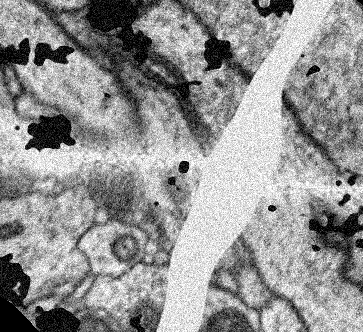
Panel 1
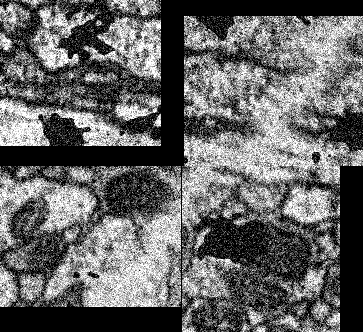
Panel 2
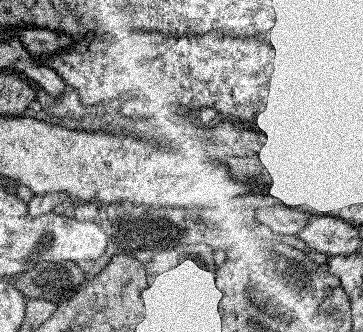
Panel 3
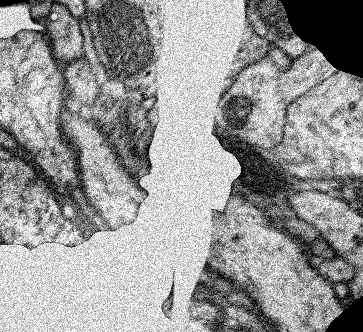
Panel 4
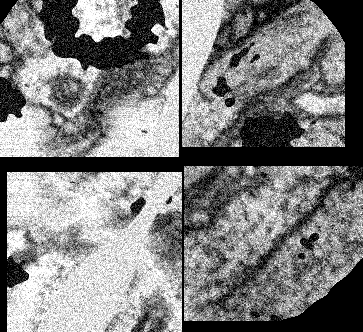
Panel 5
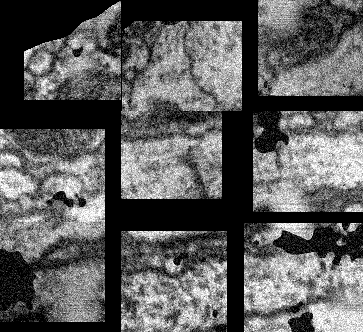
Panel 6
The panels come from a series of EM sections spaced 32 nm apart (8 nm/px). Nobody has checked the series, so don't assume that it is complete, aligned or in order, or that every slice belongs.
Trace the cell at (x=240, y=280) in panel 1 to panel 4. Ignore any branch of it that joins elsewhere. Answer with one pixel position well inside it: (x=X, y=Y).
(x=80, y=80)

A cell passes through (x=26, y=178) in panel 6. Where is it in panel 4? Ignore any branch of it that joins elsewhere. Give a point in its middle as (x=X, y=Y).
(x=64, y=31)

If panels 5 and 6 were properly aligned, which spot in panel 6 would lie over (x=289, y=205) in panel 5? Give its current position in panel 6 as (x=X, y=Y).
(x=276, y=290)

